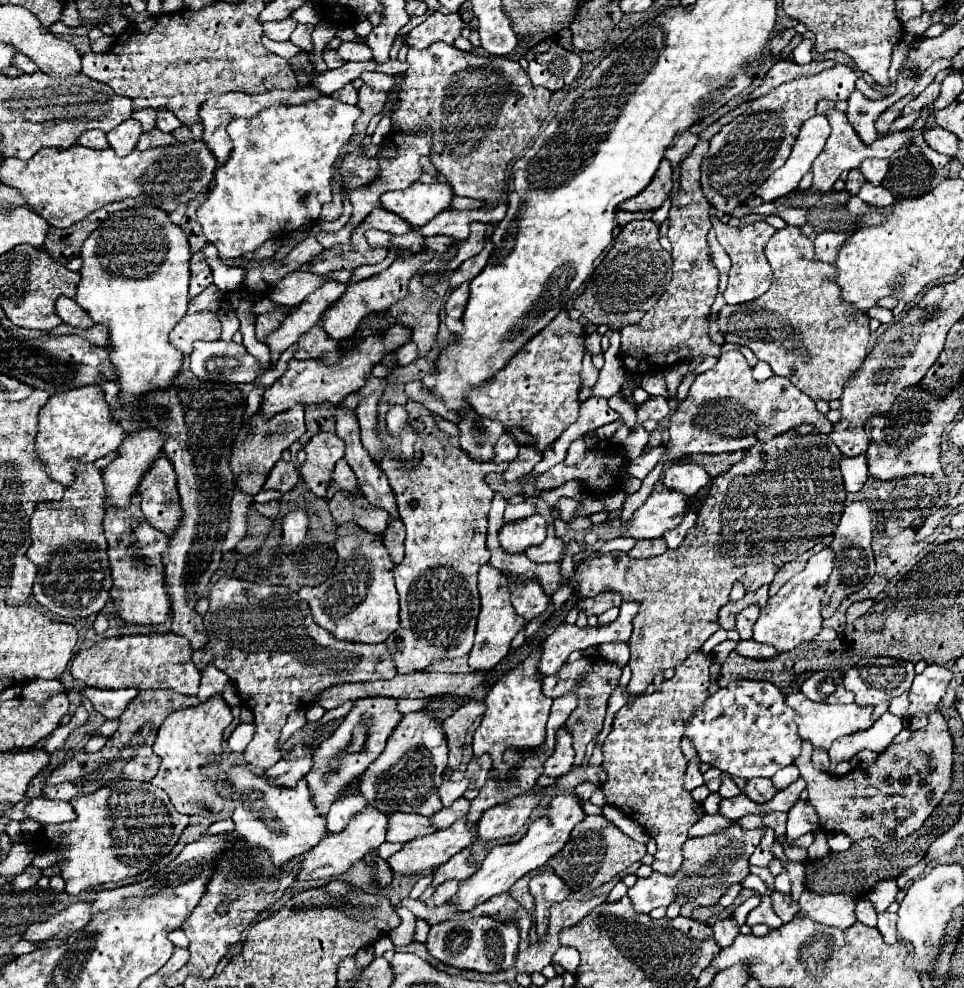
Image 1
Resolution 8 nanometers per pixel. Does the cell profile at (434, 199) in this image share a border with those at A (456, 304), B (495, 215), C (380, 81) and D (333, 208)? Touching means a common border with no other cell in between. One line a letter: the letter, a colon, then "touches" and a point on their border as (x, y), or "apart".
A: apart
B: touches (431, 218)
C: apart
D: apart

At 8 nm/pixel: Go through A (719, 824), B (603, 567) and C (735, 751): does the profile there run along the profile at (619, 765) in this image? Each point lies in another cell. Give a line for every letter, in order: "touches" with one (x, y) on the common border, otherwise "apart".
A: touches (693, 825)
B: touches (686, 657)
C: touches (694, 713)

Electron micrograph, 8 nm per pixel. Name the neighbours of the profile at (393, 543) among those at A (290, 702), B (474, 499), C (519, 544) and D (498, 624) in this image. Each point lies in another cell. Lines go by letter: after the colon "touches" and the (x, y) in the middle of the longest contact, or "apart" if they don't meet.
A: apart
B: touches (403, 542)
C: apart
D: apart

